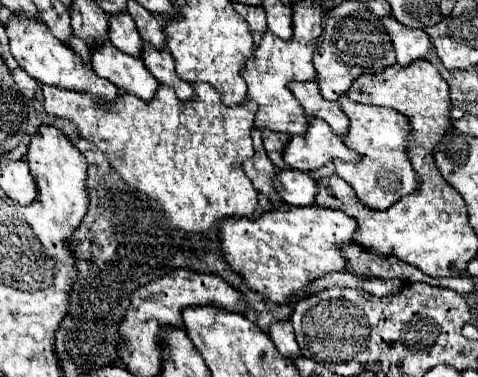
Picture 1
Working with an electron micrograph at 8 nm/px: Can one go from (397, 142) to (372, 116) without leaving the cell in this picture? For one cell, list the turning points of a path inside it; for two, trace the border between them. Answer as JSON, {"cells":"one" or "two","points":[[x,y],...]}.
{"cells":"one","points":[[377,121]]}

